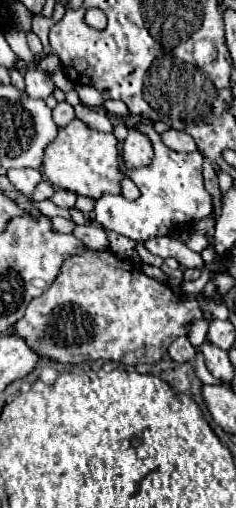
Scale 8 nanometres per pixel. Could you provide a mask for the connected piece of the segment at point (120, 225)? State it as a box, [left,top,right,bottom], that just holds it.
[94,122,212,242]

